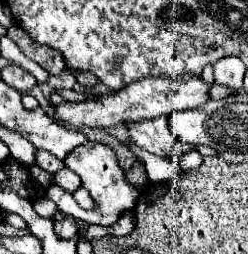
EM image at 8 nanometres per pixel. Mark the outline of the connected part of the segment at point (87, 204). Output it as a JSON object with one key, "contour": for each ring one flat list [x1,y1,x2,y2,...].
{"contour":[[79,187,75,191,75,201,79,203,79,207,83,205,83,209,95,209,95,201,93,201,93,197,89,195,89,191,85,187]]}

